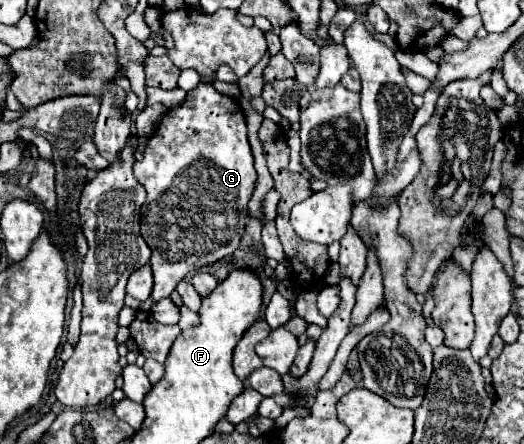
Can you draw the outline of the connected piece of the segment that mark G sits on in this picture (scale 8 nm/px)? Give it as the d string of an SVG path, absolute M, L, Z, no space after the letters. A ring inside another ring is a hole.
M200 82L188 92L180 106L170 108L164 114L142 160L134 164L134 176L148 192L140 216L142 238L152 250L150 266L154 272L154 288L150 298L156 302L170 296L176 290L176 284L184 280L190 270L226 258L242 240L248 220L246 210L256 188L258 174L254 170L254 158L246 138L246 120L240 104L234 98L216 92L210 82Z

